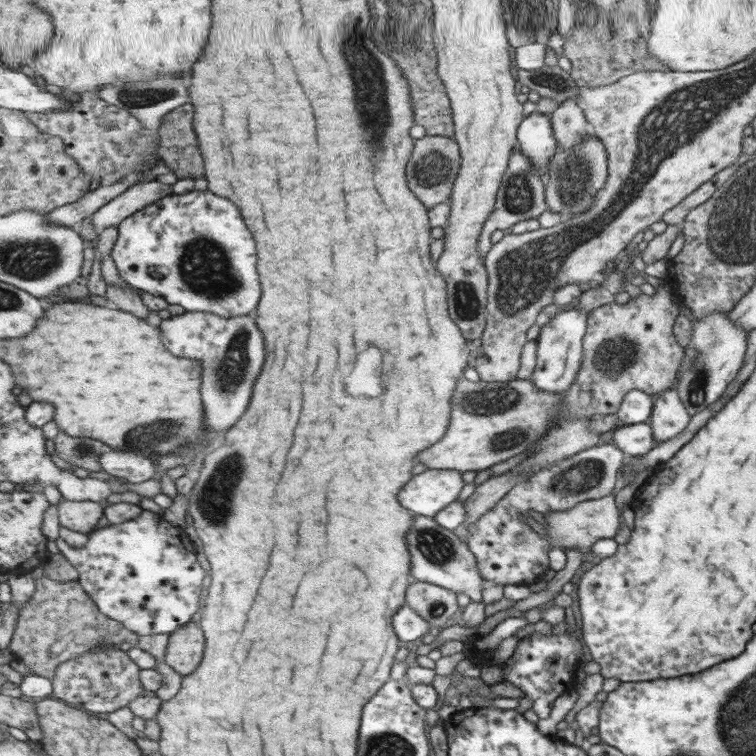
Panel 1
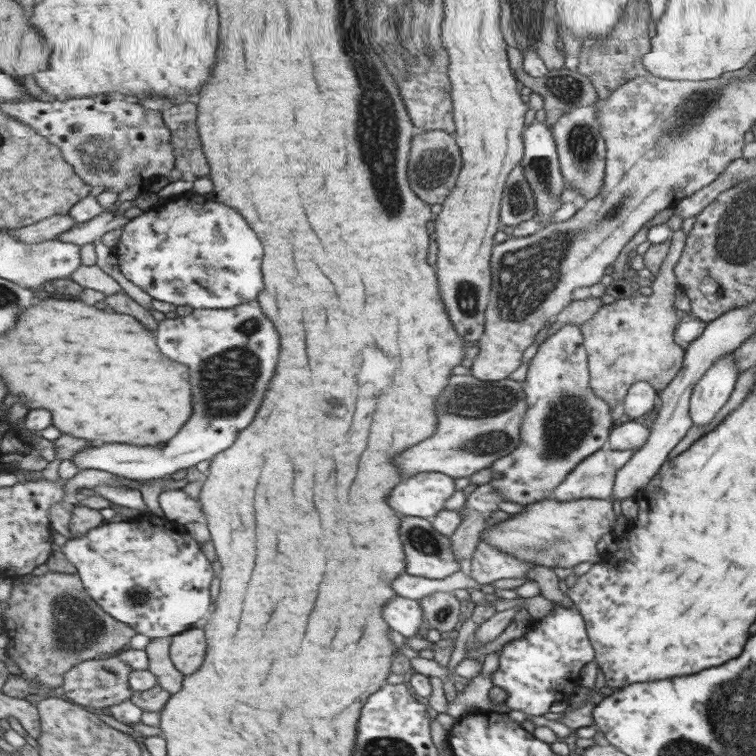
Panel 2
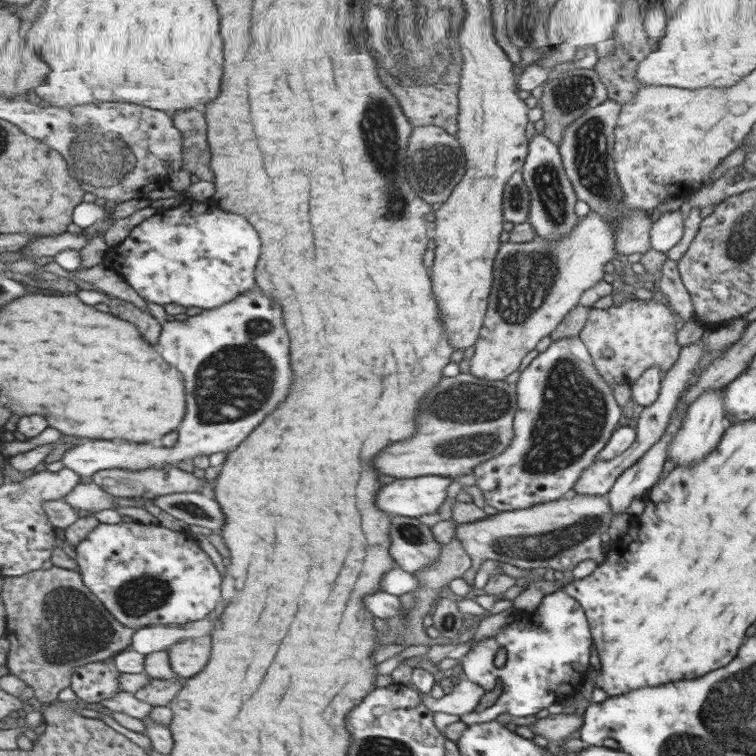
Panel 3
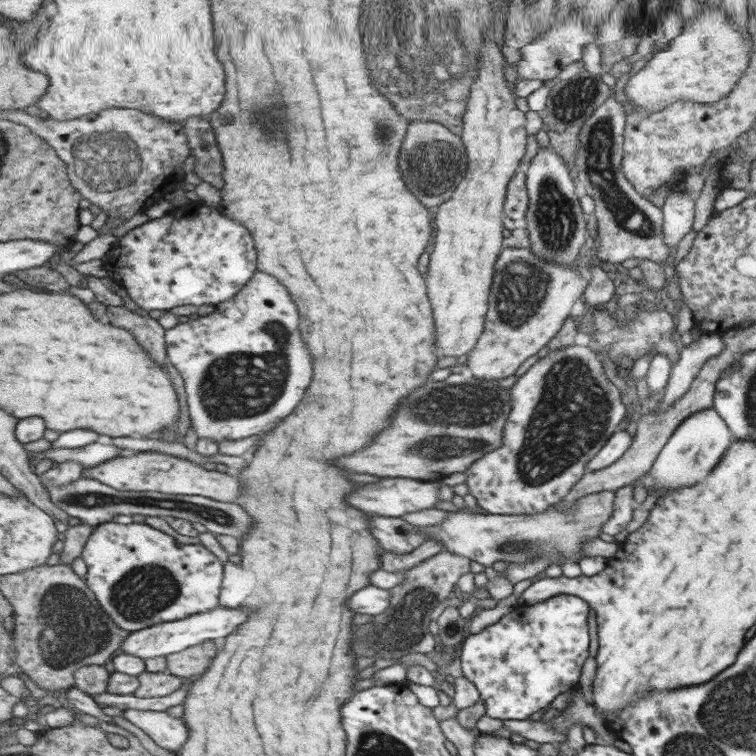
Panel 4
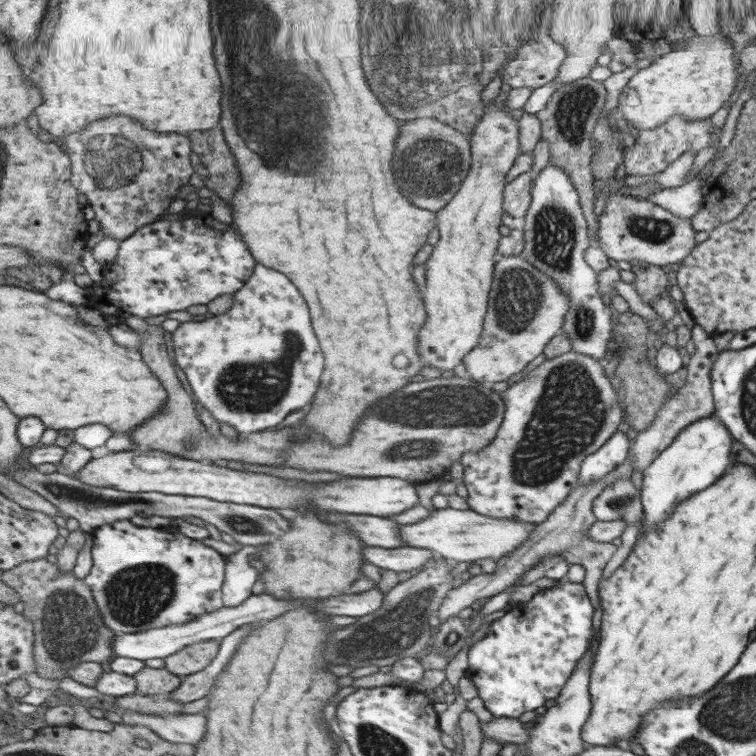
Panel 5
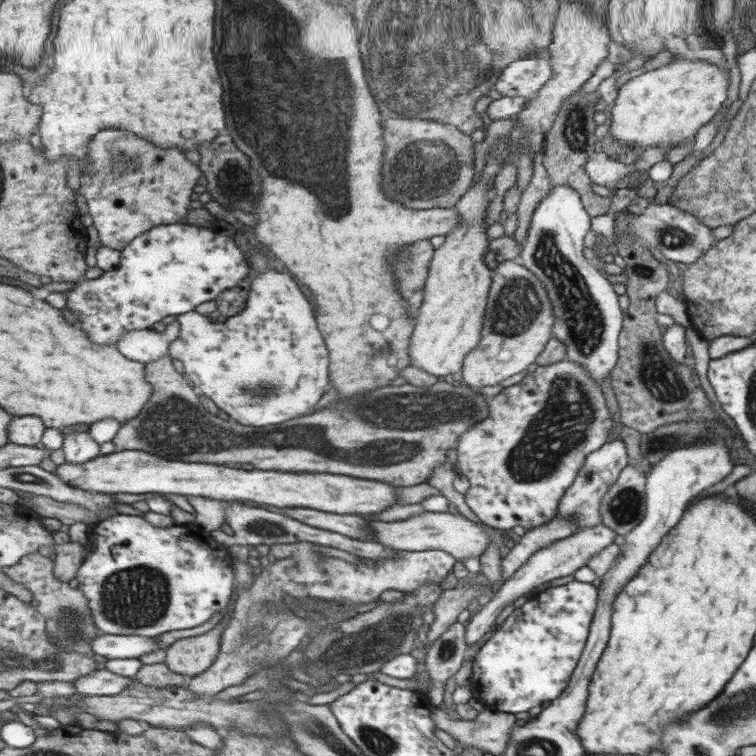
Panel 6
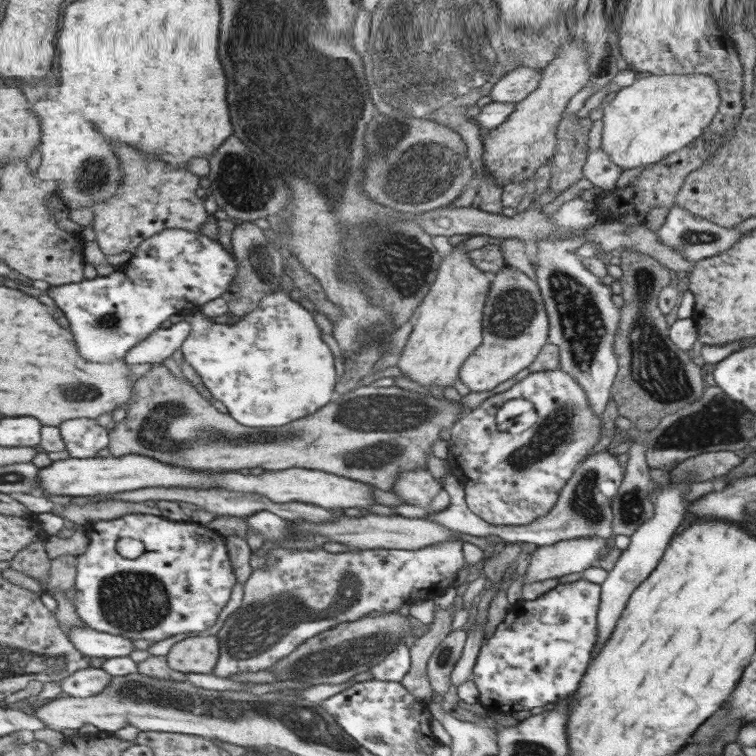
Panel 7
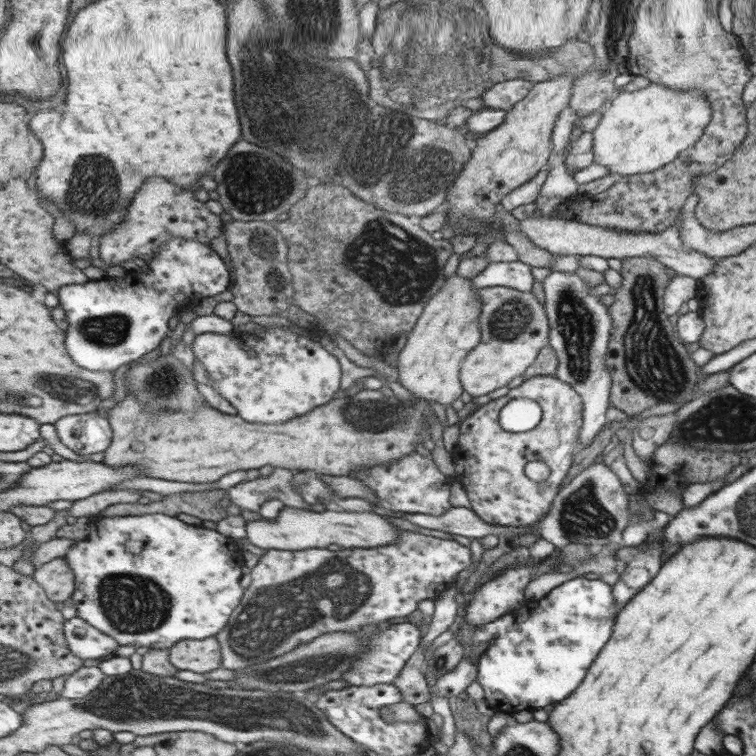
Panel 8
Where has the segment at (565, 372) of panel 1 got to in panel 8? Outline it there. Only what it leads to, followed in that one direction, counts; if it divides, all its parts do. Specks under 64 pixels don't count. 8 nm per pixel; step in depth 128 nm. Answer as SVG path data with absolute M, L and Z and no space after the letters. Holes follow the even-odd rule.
M534 375L524 380L518 387L498 399L487 404L480 405L476 411L470 413L460 426L459 447L460 454L464 456L460 460L460 470L463 477L466 496L470 499L472 510L487 523L507 527L525 527L534 525L546 514L552 500L557 499L556 492L560 490L560 484L566 478L566 472L572 466L572 454L580 450L581 428L584 426L582 416L582 400L580 394L573 385L566 384L559 377L553 375ZM516 398L529 398L536 401L542 409L542 416L536 428L528 432L508 432L499 424L500 409ZM528 462L544 462L550 468L550 476L544 481L534 482L525 473Z

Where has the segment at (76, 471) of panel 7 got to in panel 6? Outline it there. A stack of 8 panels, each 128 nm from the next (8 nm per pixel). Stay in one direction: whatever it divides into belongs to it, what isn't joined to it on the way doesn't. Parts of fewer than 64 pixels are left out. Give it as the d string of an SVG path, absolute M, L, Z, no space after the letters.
M119 450L100 455L86 464L67 462L56 474L66 483L106 494L178 494L187 498L205 497L228 502L260 502L280 508L314 508L334 514L378 515L382 510L398 504L396 487L386 482L348 475L308 472L245 470L228 465L184 462L156 456L141 450Z

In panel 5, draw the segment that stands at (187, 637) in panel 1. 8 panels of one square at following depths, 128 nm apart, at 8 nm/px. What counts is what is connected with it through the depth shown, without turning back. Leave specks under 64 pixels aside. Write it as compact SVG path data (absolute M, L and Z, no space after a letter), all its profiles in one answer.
M217 639L186 646L184 650L168 656L167 668L183 678L202 672L216 660L221 643L222 641Z

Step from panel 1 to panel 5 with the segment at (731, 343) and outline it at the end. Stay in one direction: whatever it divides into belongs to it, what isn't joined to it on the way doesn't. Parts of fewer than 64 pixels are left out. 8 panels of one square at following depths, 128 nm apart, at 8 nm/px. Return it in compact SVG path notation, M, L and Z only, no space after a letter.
M716 417L698 419L682 430L674 442L665 448L649 468L643 470L643 482L640 491L644 520L640 535L658 523L666 522L690 494L696 495L713 486L730 468L730 448L732 438L724 423Z

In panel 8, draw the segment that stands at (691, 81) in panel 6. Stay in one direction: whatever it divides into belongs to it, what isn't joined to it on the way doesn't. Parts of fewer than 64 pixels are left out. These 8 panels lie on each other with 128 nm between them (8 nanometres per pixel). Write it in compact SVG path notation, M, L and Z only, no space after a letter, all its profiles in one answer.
M651 82L650 85L633 92L622 91L614 97L608 108L602 110L599 124L592 132L593 162L608 167L608 174L627 177L657 171L658 168L672 163L682 151L692 150L696 140L700 141L700 136L705 134L704 128L709 126L710 116L713 116L710 101L700 89L682 91L660 82Z

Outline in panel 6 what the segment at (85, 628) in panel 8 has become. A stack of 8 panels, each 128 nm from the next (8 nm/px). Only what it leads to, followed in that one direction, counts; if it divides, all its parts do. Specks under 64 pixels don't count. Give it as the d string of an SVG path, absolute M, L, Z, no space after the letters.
M108 635L98 636L93 642L97 654L108 659L142 658L144 654L152 654L164 649L158 637L142 635Z

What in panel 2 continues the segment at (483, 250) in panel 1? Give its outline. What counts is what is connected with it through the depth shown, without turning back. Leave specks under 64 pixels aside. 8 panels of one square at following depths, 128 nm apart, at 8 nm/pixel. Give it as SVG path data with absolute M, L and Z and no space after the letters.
M516 165L506 179L502 194L500 222L503 226L516 227L532 220L537 214L537 199L522 165Z

